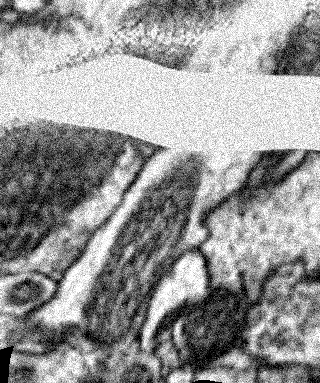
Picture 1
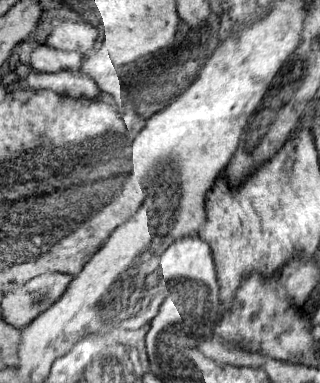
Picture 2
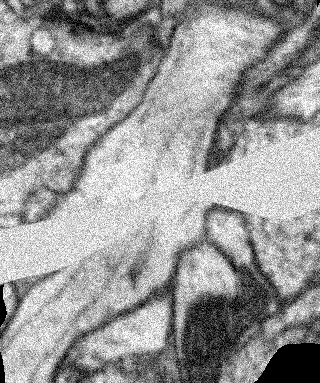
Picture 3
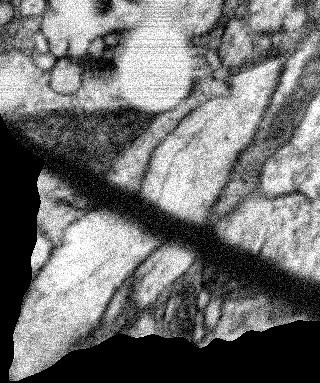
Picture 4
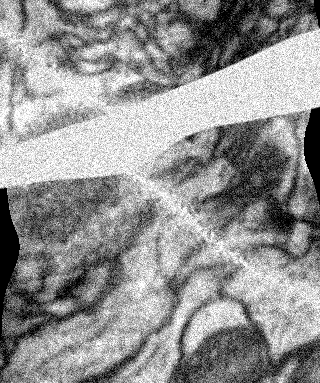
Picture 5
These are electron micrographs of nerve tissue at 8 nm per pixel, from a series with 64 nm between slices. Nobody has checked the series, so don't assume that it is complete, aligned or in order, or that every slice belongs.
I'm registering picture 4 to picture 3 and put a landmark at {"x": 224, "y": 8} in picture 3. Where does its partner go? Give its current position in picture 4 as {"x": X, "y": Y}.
{"x": 266, "y": 43}

